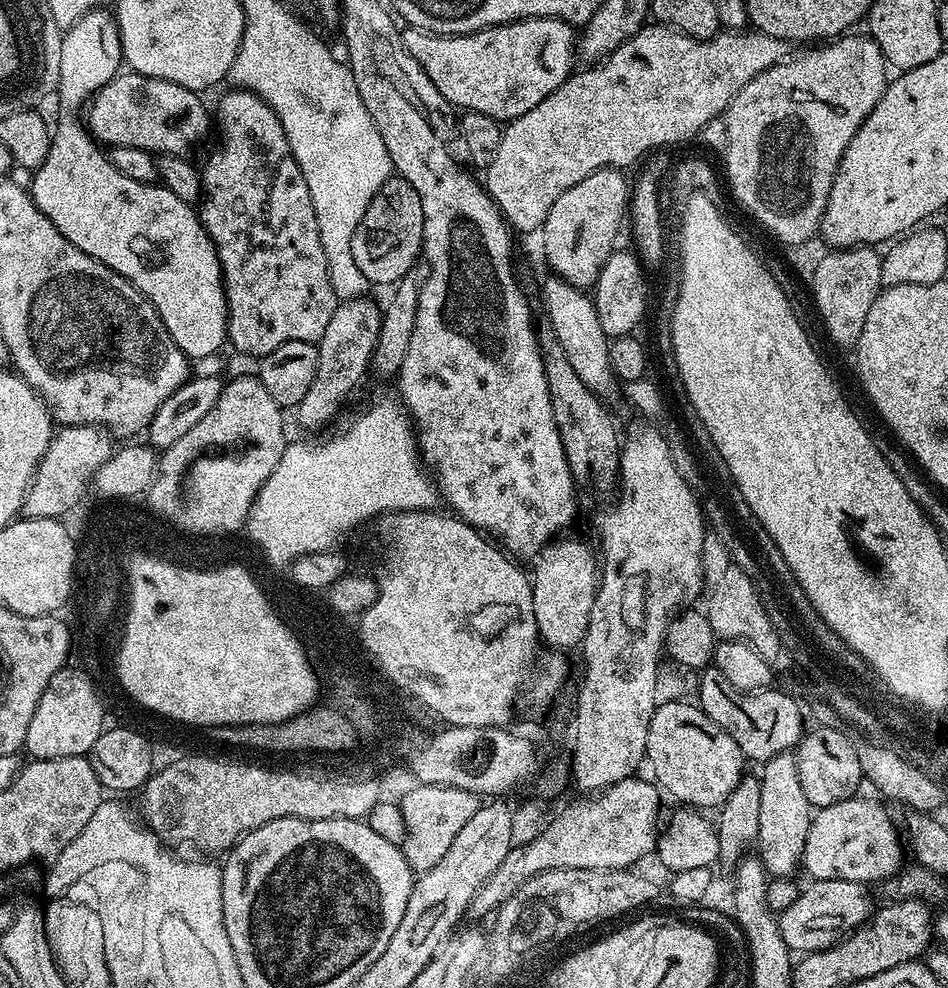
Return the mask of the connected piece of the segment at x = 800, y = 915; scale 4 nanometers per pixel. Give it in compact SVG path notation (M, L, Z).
M812 880L809 885L778 916L782 942L786 942L793 953L807 954L829 948L855 928L861 928L873 914L869 889L858 880Z

